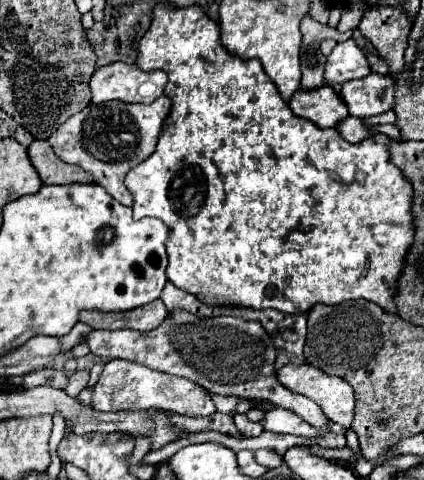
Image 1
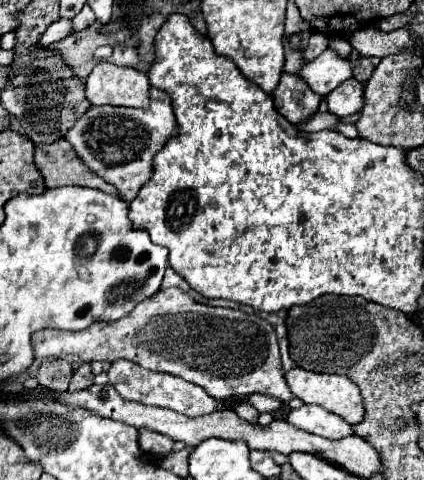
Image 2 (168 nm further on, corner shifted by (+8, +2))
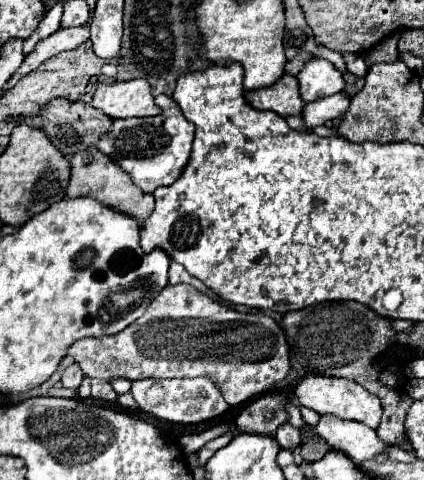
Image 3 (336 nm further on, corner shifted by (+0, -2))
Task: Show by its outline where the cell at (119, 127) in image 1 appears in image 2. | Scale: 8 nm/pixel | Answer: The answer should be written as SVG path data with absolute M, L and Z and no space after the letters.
M154 88L148 110L124 106L92 106L92 110L84 112L66 132L64 140L74 146L76 156L90 172L112 184L118 190L118 196L130 204L136 198L140 186L150 178L154 154L172 134L176 134L176 120L170 96L164 90Z

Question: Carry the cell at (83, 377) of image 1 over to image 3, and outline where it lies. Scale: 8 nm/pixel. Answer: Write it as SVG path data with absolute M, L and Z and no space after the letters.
M92 380L92 398L96 398L96 400L106 400L106 402L116 402L116 400L118 400L118 394L116 394L114 388L110 386L110 382Z

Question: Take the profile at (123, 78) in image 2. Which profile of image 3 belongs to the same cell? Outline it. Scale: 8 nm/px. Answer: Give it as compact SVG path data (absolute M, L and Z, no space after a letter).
M146 80L100 84L92 106L110 118L144 118L158 116L162 112L154 104L154 96Z

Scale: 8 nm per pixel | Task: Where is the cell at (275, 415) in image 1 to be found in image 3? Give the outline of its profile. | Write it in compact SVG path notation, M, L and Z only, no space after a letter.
M322 416L314 432L324 438L332 448L346 452L354 462L372 460L382 454L390 444L382 442L374 428L360 422L340 422L340 418Z

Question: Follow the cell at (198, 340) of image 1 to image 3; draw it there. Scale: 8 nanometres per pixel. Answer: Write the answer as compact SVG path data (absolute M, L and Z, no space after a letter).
M168 284L160 294L156 294L146 312L126 326L116 336L104 338L84 338L68 350L70 356L78 362L82 372L88 378L126 378L126 380L144 380L144 378L196 378L206 376L216 382L222 390L224 400L230 406L242 404L254 394L264 394L282 382L290 370L290 356L288 356L288 342L286 336L276 320L258 312L258 314L244 314L238 310L220 304L190 284Z

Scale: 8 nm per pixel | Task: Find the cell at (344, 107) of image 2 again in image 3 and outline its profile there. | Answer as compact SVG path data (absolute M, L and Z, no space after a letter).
M342 92L316 100L316 102L308 102L302 110L304 126L308 130L312 130L316 126L322 126L328 120L340 118L340 114L344 114L344 108L348 108L348 102L350 102L350 96L346 96Z

